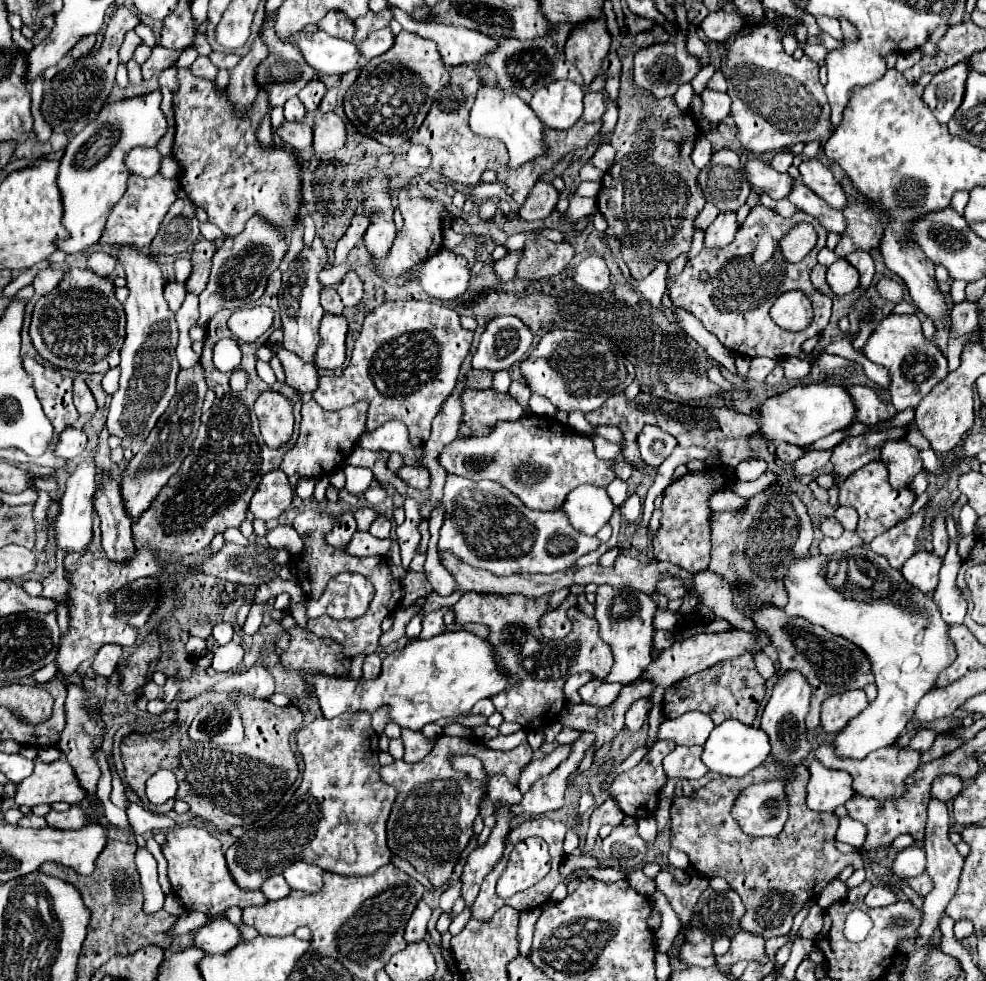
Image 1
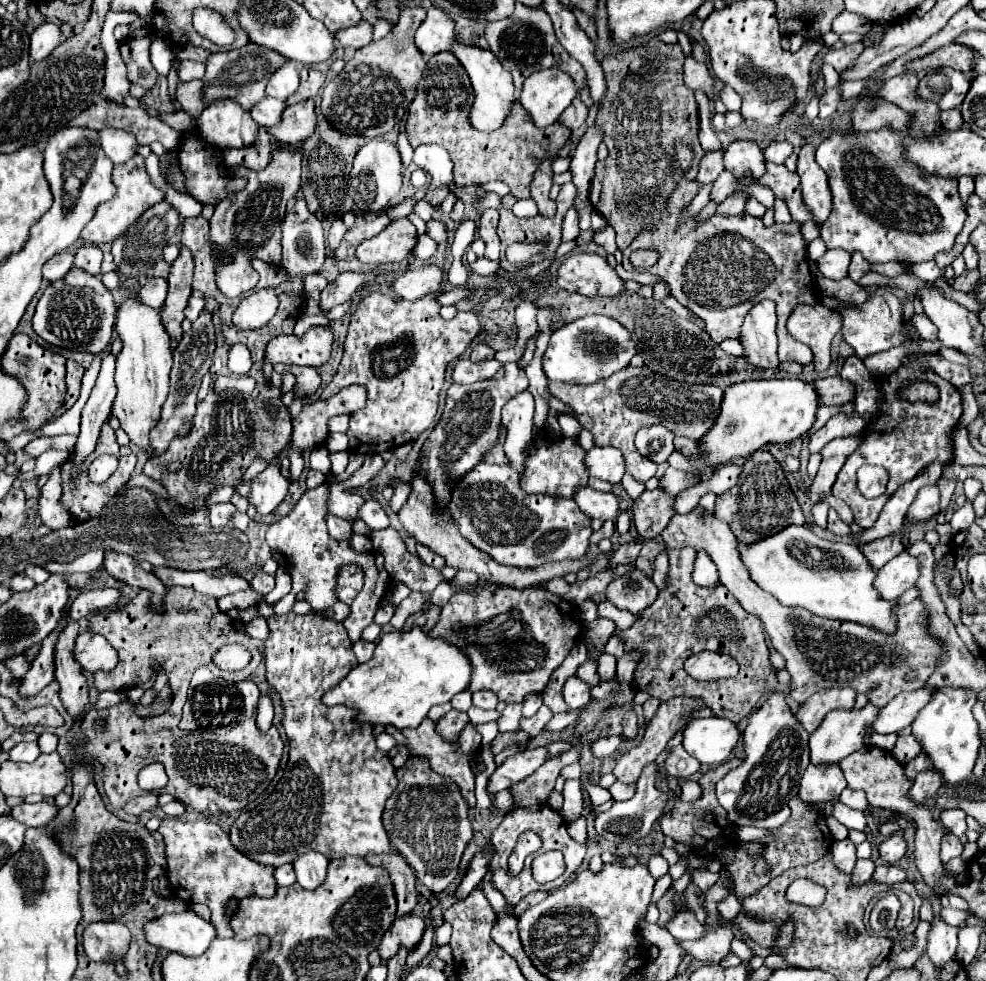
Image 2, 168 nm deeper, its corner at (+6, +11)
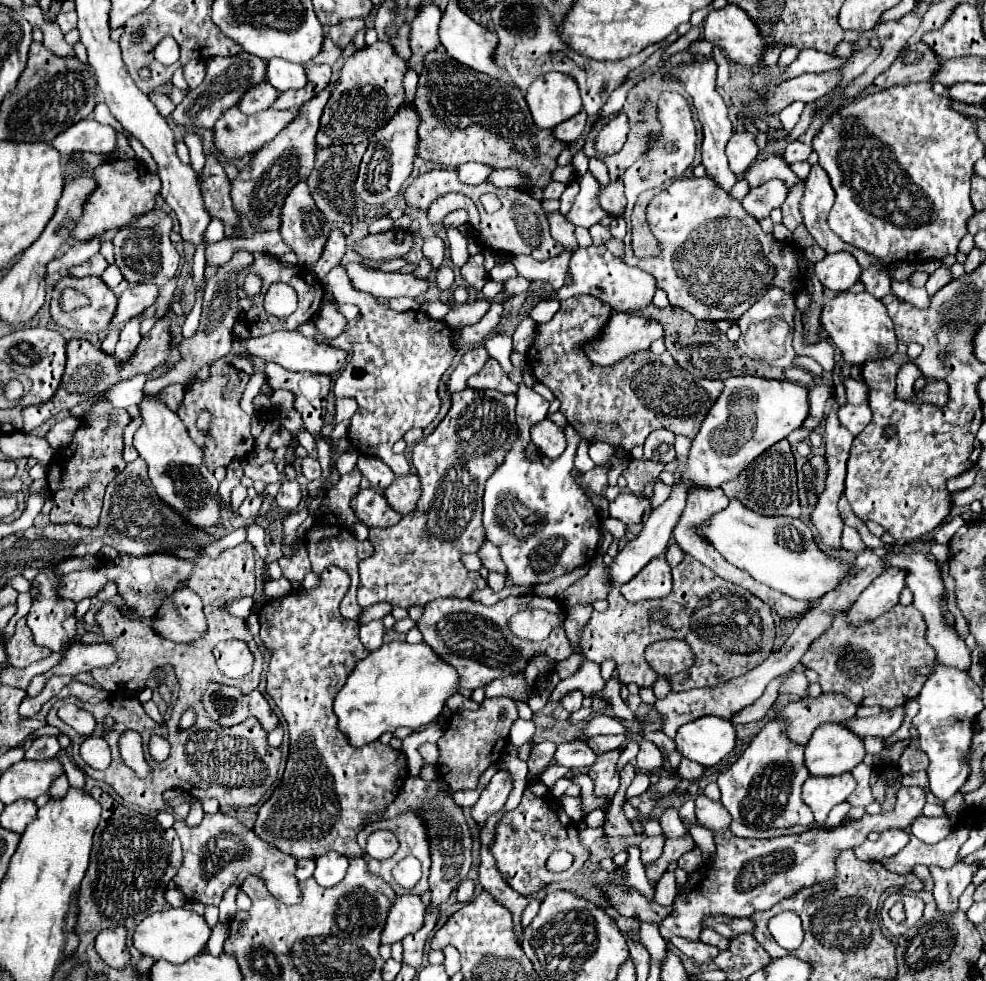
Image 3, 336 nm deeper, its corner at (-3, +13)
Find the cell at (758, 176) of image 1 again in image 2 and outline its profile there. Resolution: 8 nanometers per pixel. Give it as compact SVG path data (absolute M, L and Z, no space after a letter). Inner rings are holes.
M735 140L725 150L725 170L737 178L751 174L753 180L759 180L759 176L765 172L763 150L751 140Z

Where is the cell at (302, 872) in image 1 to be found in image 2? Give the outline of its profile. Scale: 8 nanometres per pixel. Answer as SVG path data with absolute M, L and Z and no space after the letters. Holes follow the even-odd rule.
M307 852L303 856L297 856L293 862L297 882L307 890L315 890L325 880L327 864L329 860L321 852Z

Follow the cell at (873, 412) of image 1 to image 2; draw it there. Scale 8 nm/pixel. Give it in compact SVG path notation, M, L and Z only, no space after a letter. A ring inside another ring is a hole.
M841 376L819 378L813 382L813 386L819 392L819 402L825 406L843 406L847 402L853 402L857 396L855 384Z

